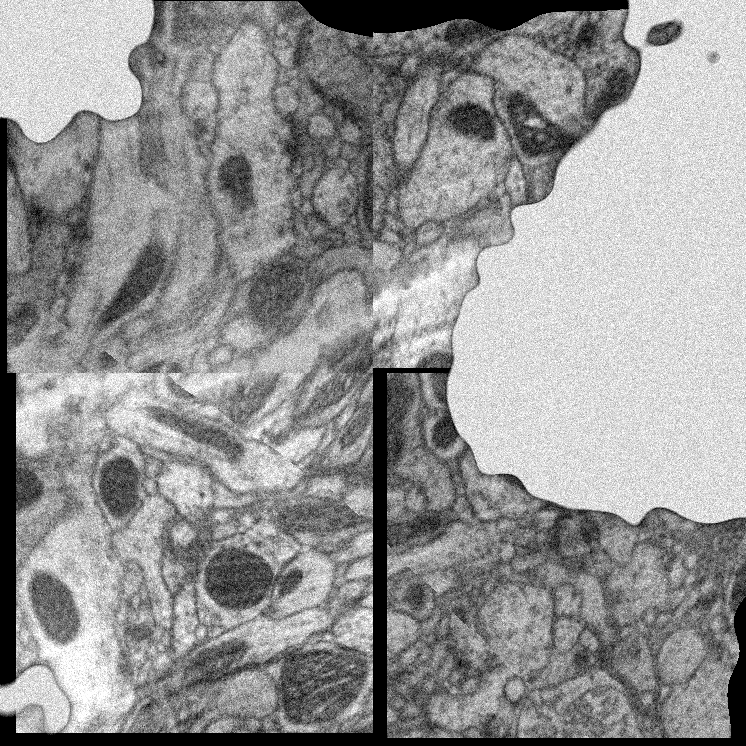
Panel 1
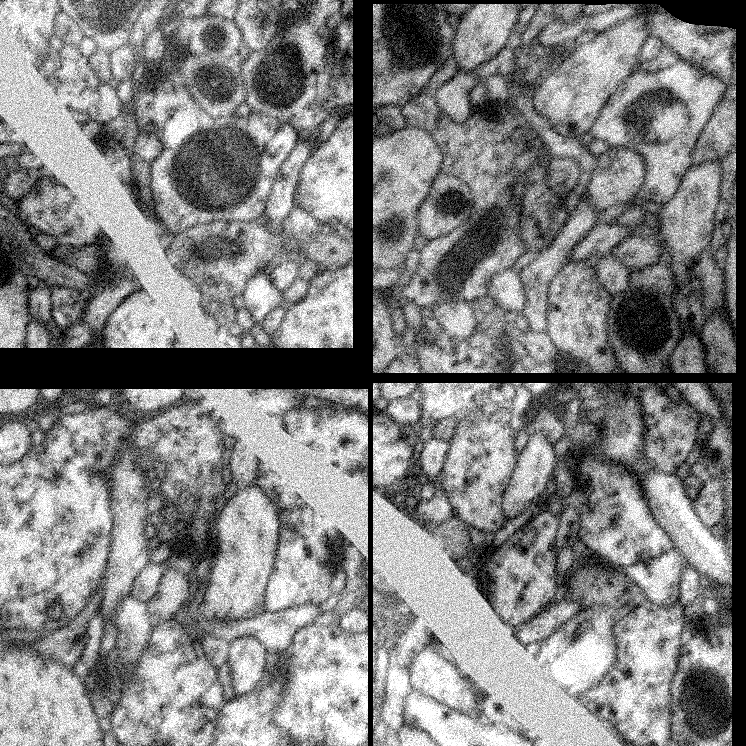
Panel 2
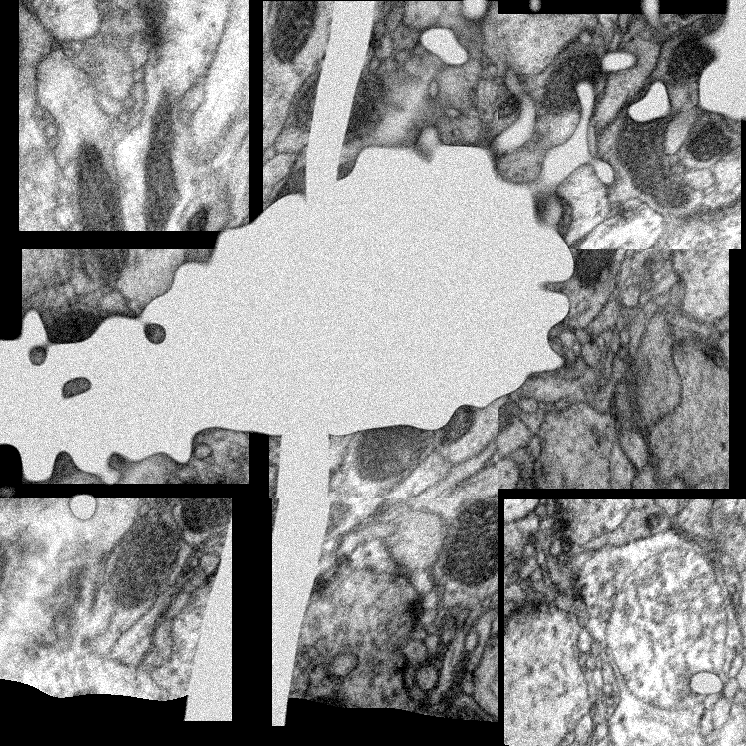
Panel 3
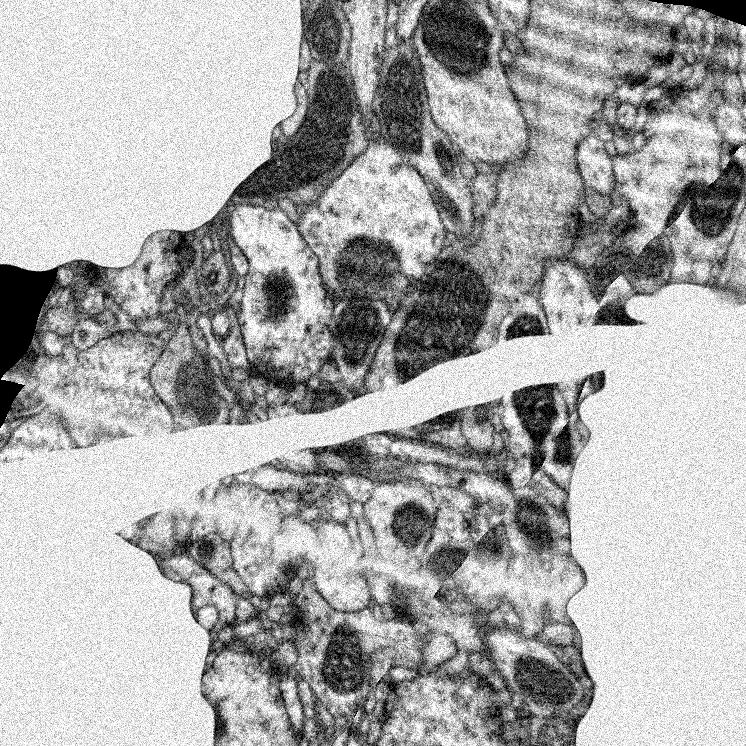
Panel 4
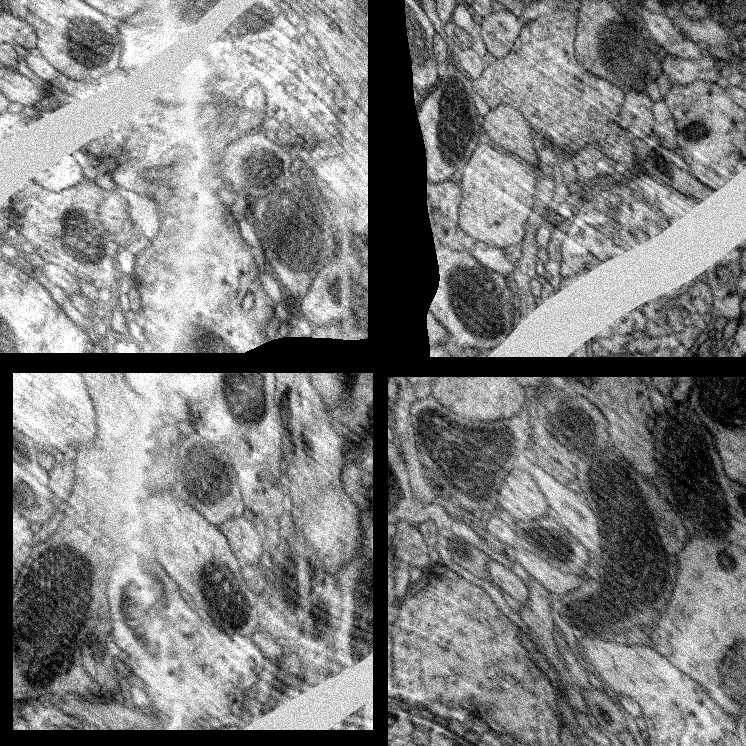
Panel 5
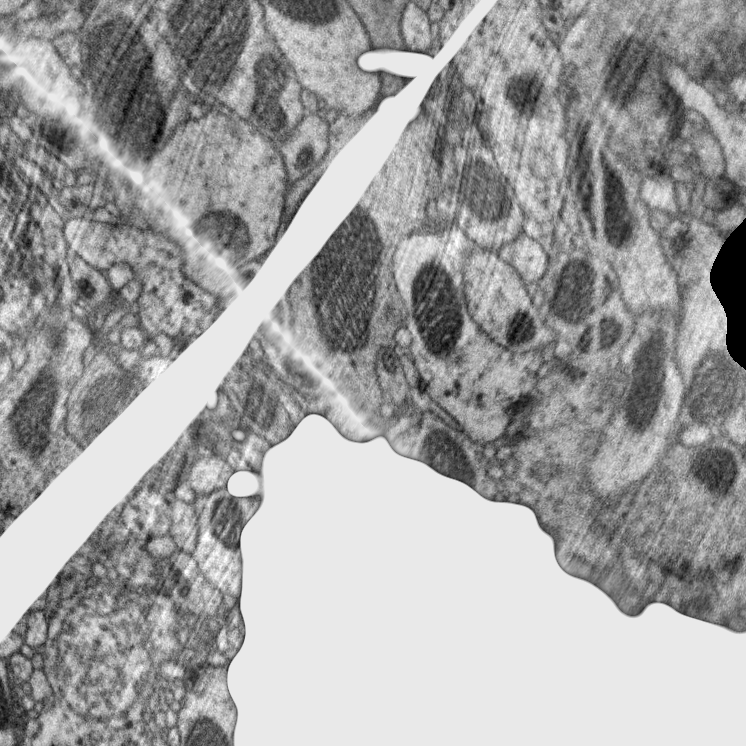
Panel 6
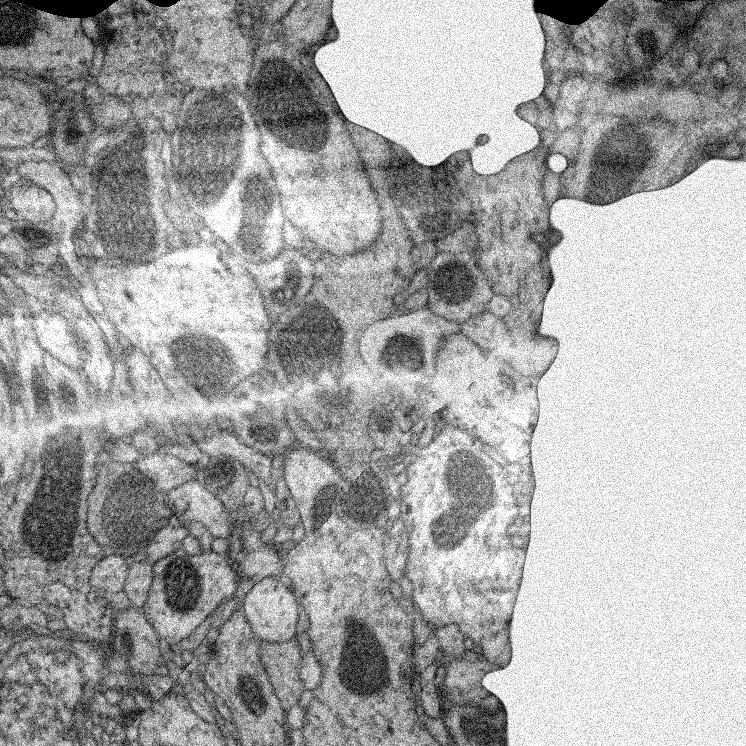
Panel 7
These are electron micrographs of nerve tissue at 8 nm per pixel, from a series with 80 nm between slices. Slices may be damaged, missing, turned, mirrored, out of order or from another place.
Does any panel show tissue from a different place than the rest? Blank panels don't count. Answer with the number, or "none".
2

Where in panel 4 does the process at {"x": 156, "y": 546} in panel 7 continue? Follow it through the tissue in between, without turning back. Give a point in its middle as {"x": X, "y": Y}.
{"x": 272, "y": 480}

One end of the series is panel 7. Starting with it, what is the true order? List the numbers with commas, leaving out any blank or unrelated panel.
7, 6, 5, 4, 3, 1

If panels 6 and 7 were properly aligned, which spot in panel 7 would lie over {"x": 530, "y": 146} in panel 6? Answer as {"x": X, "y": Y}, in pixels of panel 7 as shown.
{"x": 515, "y": 247}

